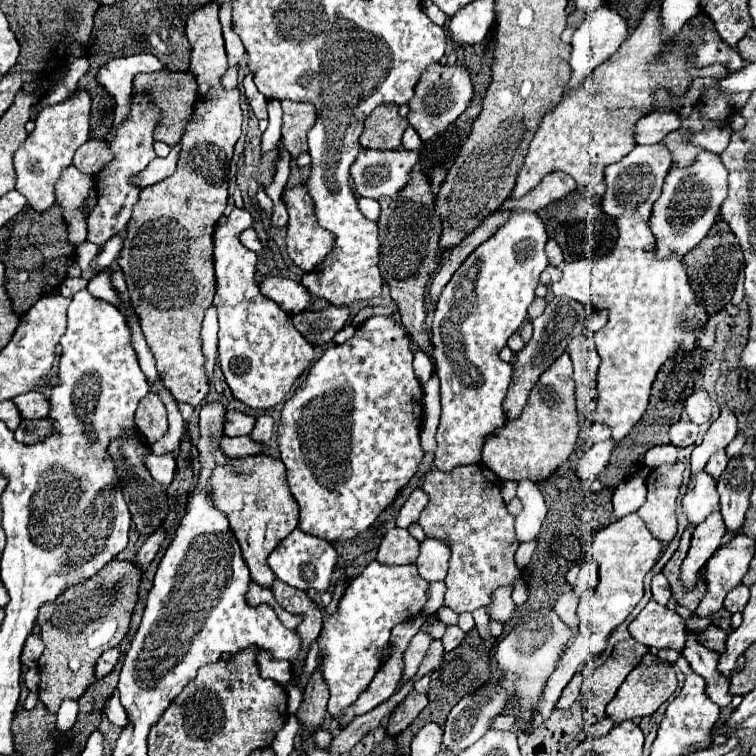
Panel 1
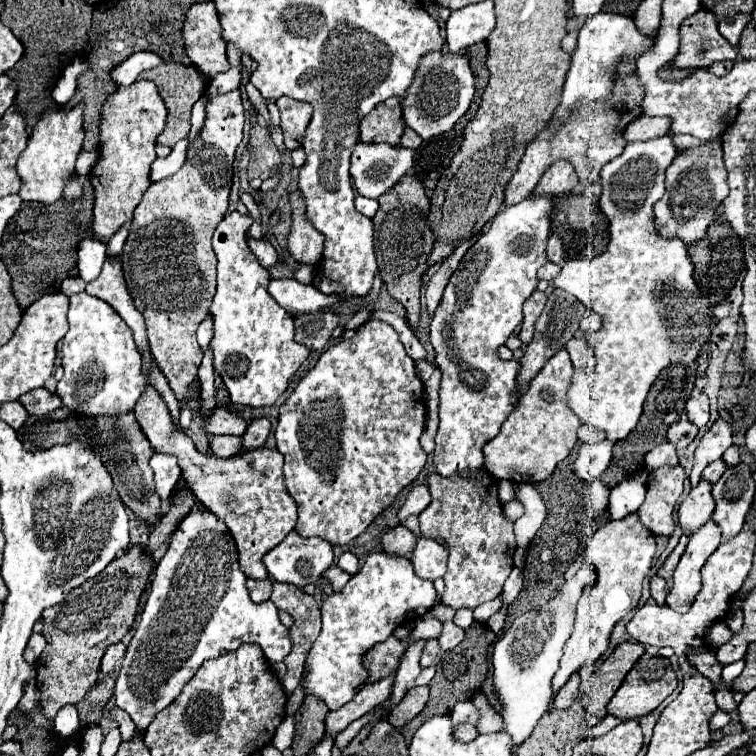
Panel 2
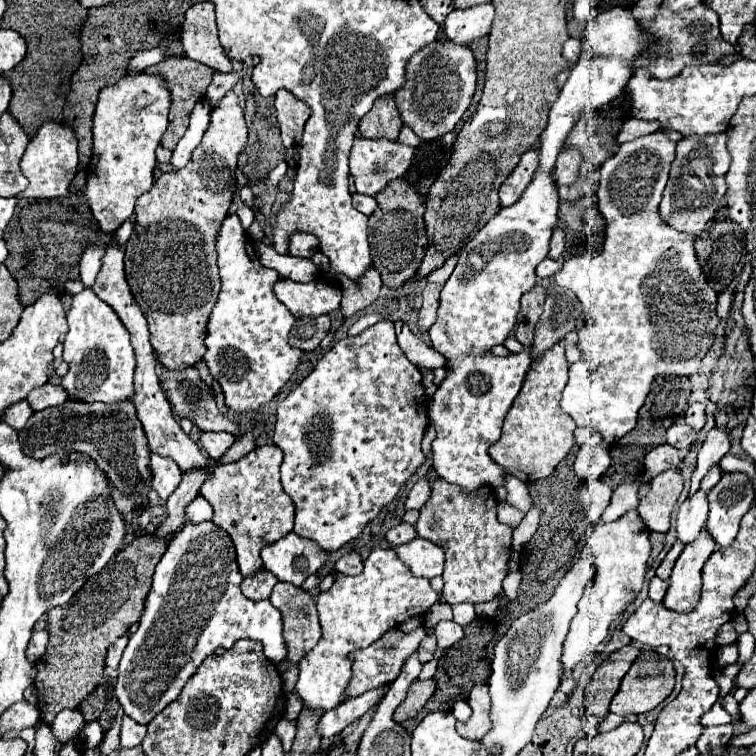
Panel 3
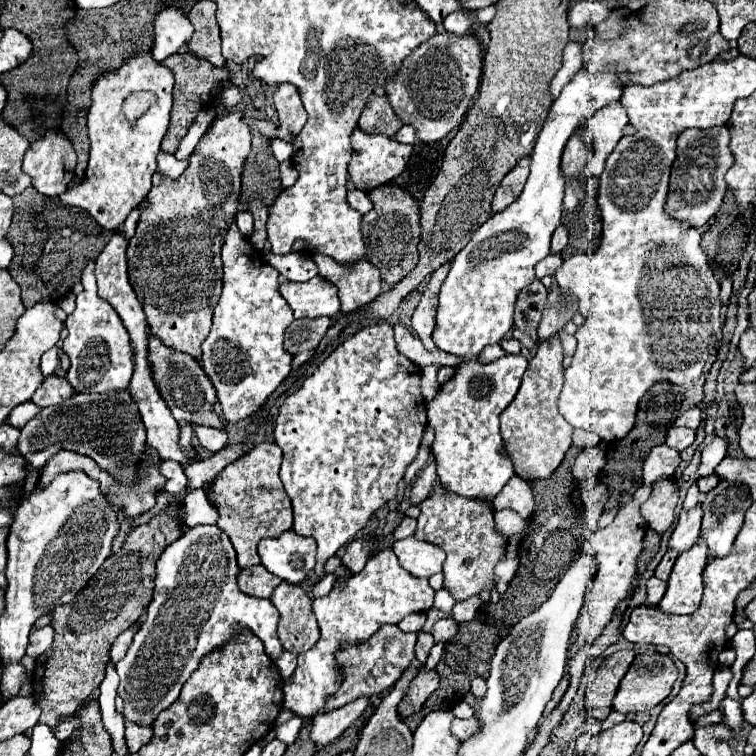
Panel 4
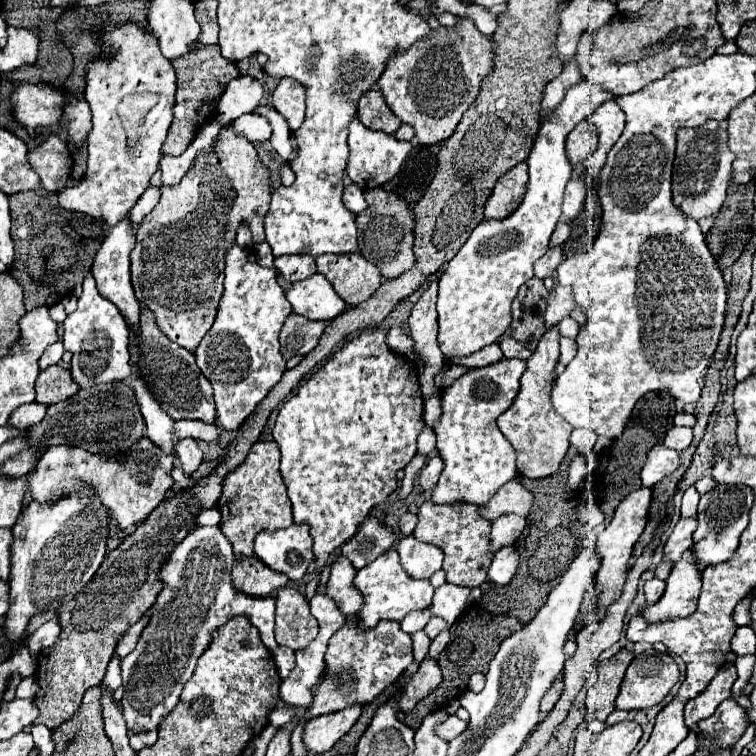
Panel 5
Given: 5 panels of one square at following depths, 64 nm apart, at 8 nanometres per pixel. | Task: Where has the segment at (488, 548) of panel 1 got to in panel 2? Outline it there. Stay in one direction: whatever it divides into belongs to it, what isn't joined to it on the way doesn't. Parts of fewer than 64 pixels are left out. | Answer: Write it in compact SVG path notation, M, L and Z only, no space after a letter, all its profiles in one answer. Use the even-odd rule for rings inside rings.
M482 470L446 478L430 474L428 490L432 494L432 502L418 516L422 536L438 540L450 552L448 572L444 574L446 592L442 596L442 604L454 610L474 610L502 592L504 580L514 568L514 522L502 512L502 502L498 500L498 478Z

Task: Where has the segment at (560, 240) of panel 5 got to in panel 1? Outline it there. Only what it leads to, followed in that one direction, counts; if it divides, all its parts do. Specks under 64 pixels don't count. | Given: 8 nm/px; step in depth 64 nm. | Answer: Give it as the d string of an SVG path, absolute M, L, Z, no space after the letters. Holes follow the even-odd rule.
M548 240L548 244L546 244L546 254L548 254L548 260L550 260L550 264L552 264L552 266L560 268L560 266L564 264L564 258L562 258L562 250L560 250L560 246L558 246L556 242Z

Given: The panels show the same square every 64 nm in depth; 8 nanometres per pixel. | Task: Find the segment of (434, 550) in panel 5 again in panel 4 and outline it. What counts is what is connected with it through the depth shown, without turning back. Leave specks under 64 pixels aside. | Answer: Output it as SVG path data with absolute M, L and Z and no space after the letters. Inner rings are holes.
M410 536L410 538L404 538L404 540L394 542L392 550L398 556L400 564L412 576L430 578L430 576L442 572L444 552L436 544L428 544L428 542L422 542L418 538Z

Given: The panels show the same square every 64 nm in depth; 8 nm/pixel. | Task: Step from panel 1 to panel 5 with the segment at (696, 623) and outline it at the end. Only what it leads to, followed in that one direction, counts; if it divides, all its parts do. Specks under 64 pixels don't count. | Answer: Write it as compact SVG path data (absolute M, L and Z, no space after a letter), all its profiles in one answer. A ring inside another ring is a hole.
M692 554L680 558L666 580L666 592L656 604L646 608L644 618L648 622L662 622L668 618L684 618L694 614L702 588L702 570L698 568L700 564L692 558Z

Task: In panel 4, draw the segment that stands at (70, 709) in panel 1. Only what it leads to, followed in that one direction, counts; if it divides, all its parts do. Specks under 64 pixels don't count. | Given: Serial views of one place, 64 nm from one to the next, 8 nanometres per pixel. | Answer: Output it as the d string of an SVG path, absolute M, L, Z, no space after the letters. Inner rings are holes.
M64 716L64 718L58 722L58 726L54 728L54 736L56 736L60 742L66 742L76 728L80 728L80 720L78 720L76 716Z

